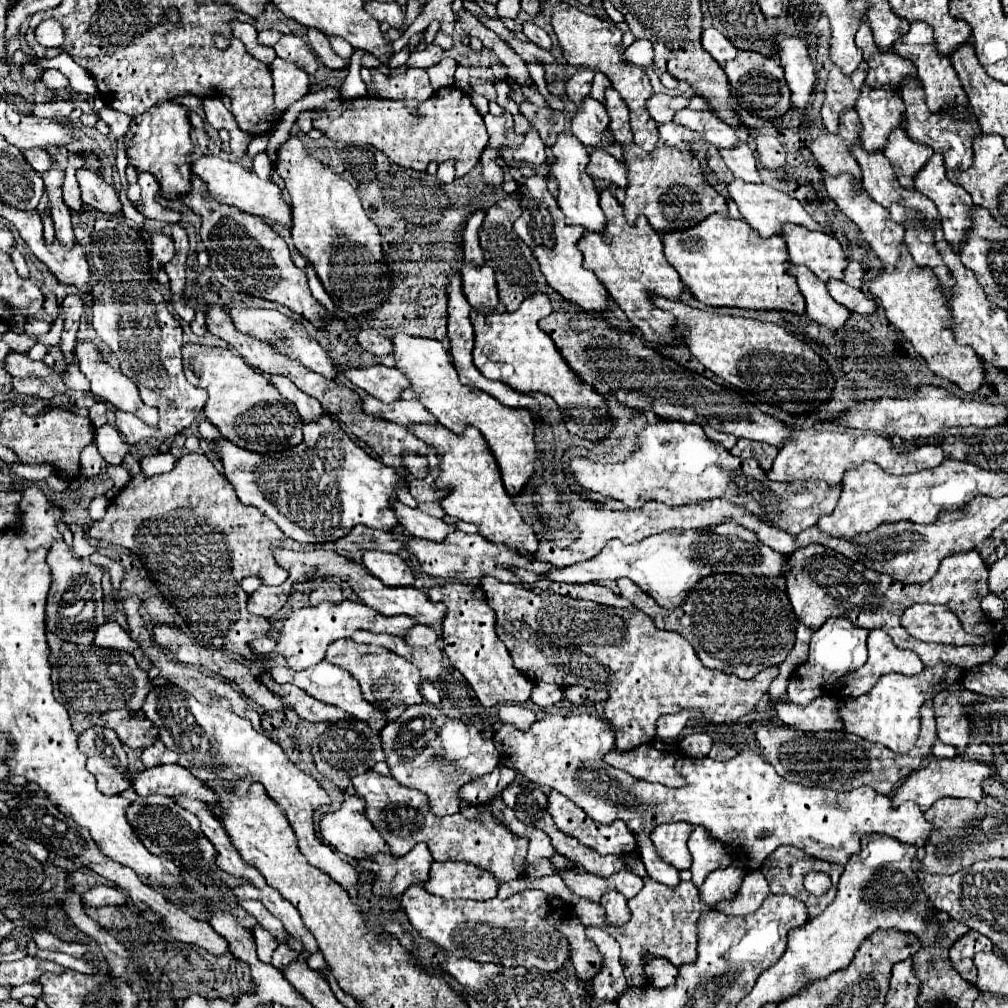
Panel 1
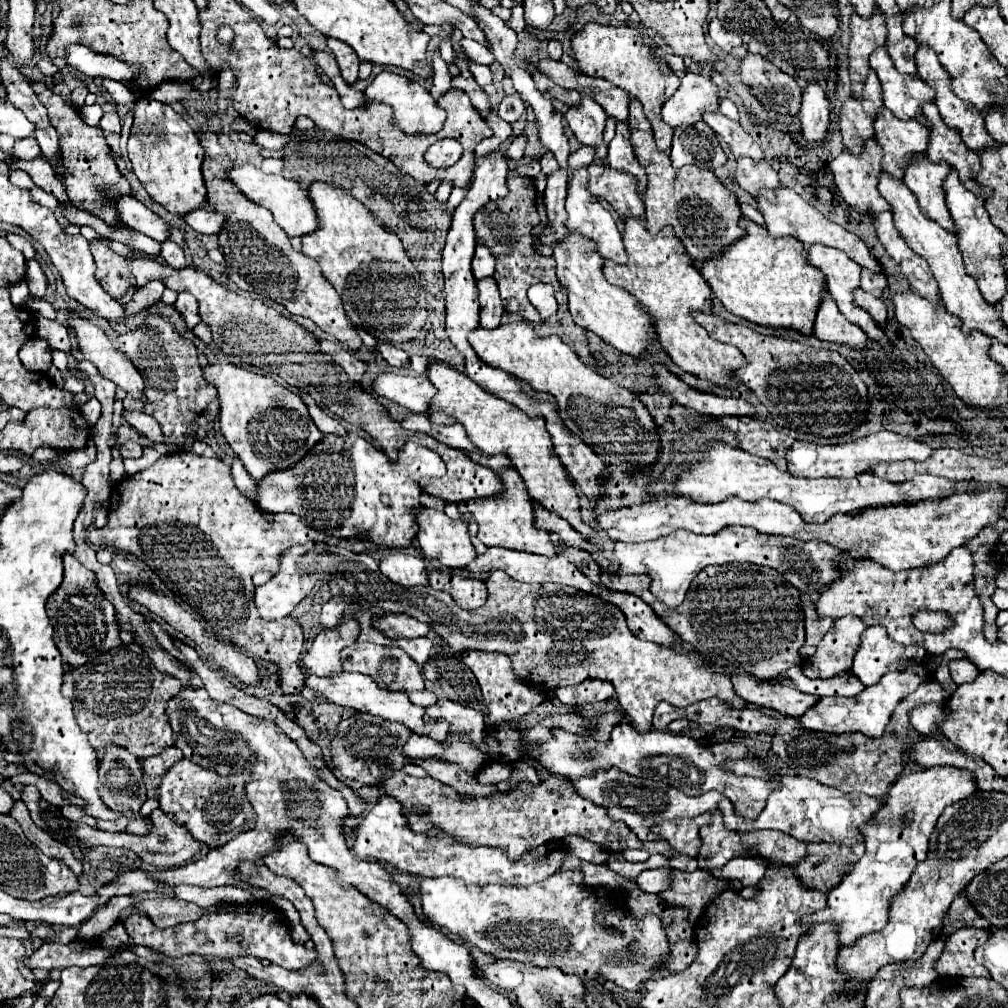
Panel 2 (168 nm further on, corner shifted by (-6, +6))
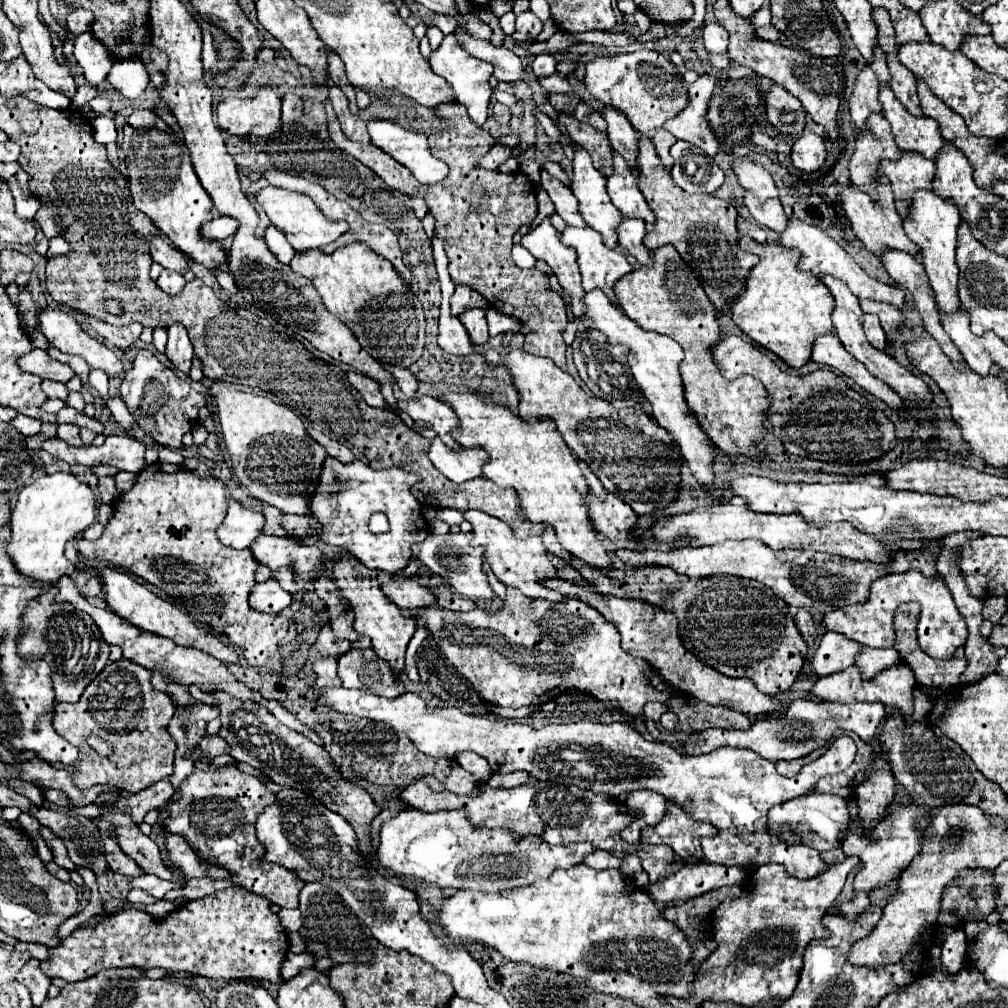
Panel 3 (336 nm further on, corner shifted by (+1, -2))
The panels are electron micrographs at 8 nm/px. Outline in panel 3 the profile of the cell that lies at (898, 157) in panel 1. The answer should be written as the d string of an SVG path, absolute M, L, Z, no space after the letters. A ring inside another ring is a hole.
M918 192L914 198L914 204L910 206L910 216L904 220L904 230L906 236L918 244L922 252L922 264L926 268L926 274L930 278L932 290L936 294L938 308L946 314L954 314L960 308L958 300L958 266L954 260L954 250L956 250L956 230L960 226L960 216L958 208L950 204L950 200L942 200L940 196L932 192Z

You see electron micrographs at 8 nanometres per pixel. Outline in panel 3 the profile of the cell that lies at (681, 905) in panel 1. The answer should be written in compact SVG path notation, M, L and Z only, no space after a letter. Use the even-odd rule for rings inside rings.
M598 850L598 852L592 852L586 860L598 860L598 866L600 868L610 868L610 866L618 866L620 864L620 858L604 852L604 850Z

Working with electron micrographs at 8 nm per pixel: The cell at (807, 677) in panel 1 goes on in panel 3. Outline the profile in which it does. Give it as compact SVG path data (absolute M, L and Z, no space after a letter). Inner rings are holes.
M826 632L812 660L814 674L822 678L848 668L854 664L854 658L858 656L858 652L860 652L858 642L836 632Z

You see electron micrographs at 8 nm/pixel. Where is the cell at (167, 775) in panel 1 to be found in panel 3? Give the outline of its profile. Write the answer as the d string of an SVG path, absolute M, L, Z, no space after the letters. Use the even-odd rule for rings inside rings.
M236 766L230 768L218 768L218 770L194 770L192 776L186 778L186 782L180 788L180 800L170 804L170 818L166 820L166 830L172 834L180 834L188 846L202 858L202 862L224 868L230 876L228 880L236 886L242 886L254 894L260 894L268 898L272 904L278 904L280 908L298 908L298 894L304 888L306 882L302 882L294 872L276 866L274 863L264 860L264 846L258 842L254 824L258 814L270 804L274 804L276 794L270 792L258 778L240 772Z

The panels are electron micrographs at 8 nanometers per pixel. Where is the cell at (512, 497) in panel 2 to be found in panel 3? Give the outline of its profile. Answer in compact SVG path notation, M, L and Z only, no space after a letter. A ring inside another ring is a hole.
M468 510L464 514L464 518L474 526L472 544L486 548L486 562L490 564L492 572L496 574L496 578L502 584L518 588L528 598L542 598L542 600L548 600L548 602L566 600L566 596L562 596L560 592L552 592L546 586L542 586L544 580L556 578L556 568L552 566L552 562L548 558L548 552L546 552L546 548L544 548L544 544L538 536L532 536L530 542L522 542L510 532L510 526L506 522L502 522L498 518L492 518L488 514L482 514L482 512L474 512L474 510Z

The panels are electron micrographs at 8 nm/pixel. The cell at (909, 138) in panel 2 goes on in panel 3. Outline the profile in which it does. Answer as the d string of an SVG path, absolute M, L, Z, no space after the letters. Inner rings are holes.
M904 152L896 162L884 160L880 164L880 172L892 184L892 192L896 196L896 210L902 218L908 218L908 208L918 190L930 192L934 190L932 188L932 180L936 174L934 162L914 152Z

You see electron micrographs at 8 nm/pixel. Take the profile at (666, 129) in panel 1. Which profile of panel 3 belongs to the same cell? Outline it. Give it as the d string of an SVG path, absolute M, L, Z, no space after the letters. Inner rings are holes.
M676 142L670 150L674 158L672 166L672 180L688 194L714 194L722 182L724 172L702 154L700 148L694 148L686 142Z

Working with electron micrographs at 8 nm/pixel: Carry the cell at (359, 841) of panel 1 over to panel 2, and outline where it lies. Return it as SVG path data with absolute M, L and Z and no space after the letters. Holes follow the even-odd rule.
M379 796L377 802L373 804L373 810L363 816L363 822L353 828L355 842L353 842L353 852L361 858L367 860L369 856L375 858L377 862L389 862L401 872L409 872L415 876L451 876L459 878L465 884L509 884L509 886L525 886L533 882L543 882L547 876L555 874L561 866L565 848L563 842L549 842L547 846L539 846L537 852L529 852L529 856L523 856L517 862L509 862L507 856L501 850L495 848L469 848L467 844L457 844L451 836L445 836L443 832L437 834L437 838L427 838L425 834L415 834L411 832L407 820L401 814L401 804L397 804L389 796Z

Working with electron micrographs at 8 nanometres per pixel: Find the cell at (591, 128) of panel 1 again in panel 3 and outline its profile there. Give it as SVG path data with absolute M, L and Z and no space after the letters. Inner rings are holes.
M614 152L614 174L608 176L608 194L624 216L640 218L646 224L654 224L654 212L648 208L642 192L638 190L636 176L628 170L626 162L616 152Z

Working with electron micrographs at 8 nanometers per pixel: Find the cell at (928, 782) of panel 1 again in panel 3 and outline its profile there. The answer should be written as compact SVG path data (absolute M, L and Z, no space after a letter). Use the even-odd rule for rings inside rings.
M896 804L890 812L890 816L886 820L882 820L878 824L878 828L872 832L872 838L868 842L866 836L862 834L850 834L844 842L842 842L842 850L846 856L858 856L862 862L864 862L864 868L858 872L856 880L854 880L854 890L856 890L856 896L842 904L842 912L846 918L854 918L858 916L860 912L864 912L868 906L870 906L870 900L868 900L868 892L874 890L878 884L888 884L892 882L902 870L908 868L908 864L912 862L912 858L920 852L920 840L922 840L922 832L918 832L914 828L916 820L920 816L924 816L926 812L930 812L926 806L916 806L916 804Z

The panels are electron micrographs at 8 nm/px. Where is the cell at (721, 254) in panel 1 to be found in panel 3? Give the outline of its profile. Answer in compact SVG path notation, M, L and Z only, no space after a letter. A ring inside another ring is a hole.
M764 244L760 264L752 270L742 296L730 306L732 320L740 326L740 330L746 332L752 340L756 340L766 350L774 352L780 360L784 360L794 370L802 368L810 360L812 346L814 346L814 340L818 336L834 332L830 316L832 316L832 312L836 308L836 302L834 302L830 290L824 286L824 282L820 278L806 276L806 272L800 272L798 262L800 262L800 252L798 250Z

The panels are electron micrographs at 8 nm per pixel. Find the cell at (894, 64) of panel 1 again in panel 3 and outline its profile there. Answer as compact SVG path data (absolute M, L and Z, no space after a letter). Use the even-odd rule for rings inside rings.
M888 86L880 90L880 104L884 108L882 114L892 124L900 152L916 152L928 160L936 160L936 156L944 148L944 138L936 120L928 116L910 116Z

